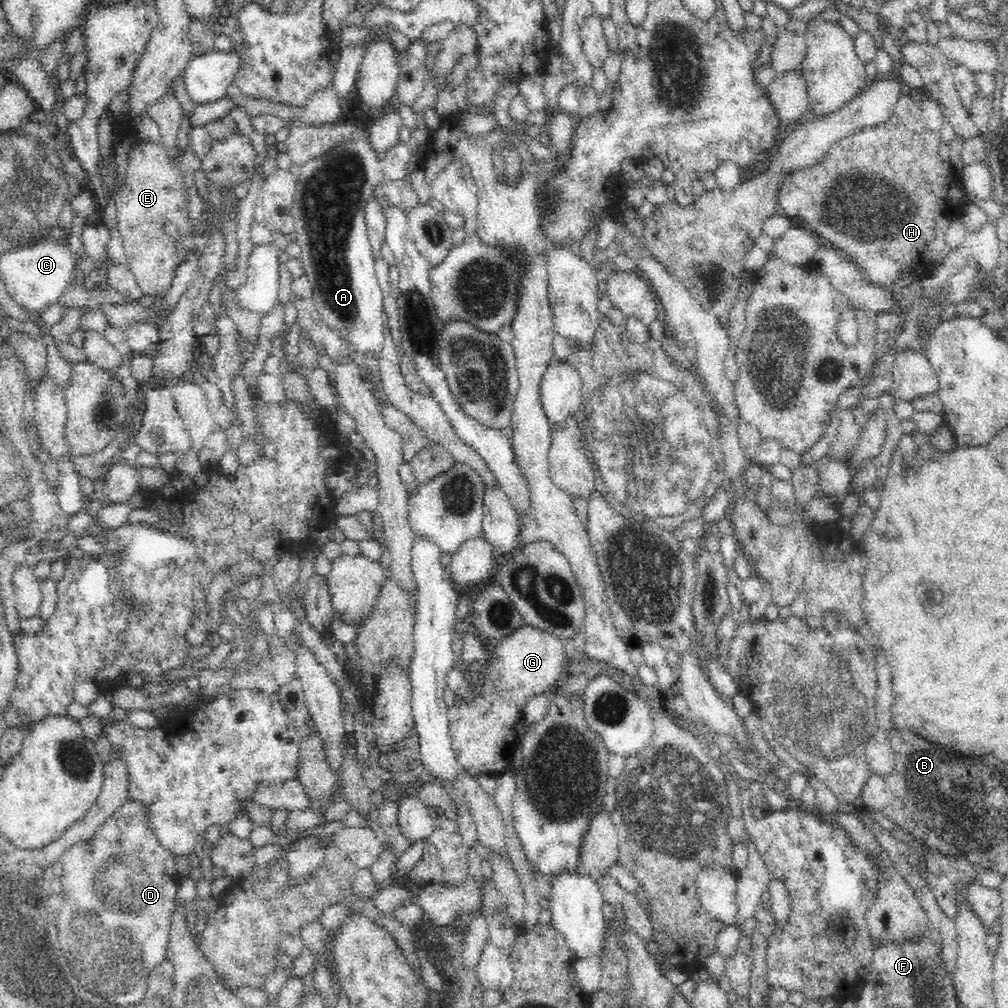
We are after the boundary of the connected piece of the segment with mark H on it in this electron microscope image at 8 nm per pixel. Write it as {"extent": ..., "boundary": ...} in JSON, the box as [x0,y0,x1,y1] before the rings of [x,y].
{"extent":[778,92,964,289],"boundary":[[[902,92],[893,108],[893,115],[888,121],[858,129],[850,136],[837,140],[818,164],[815,164],[812,168],[802,168],[802,170],[790,172],[787,180],[784,180],[784,184],[782,184],[782,188],[780,188],[778,194],[780,214],[789,219],[792,218],[792,216],[800,216],[800,218],[804,220],[803,222],[806,224],[806,228],[812,228],[820,238],[824,238],[828,244],[832,244],[834,249],[844,250],[844,252],[850,256],[850,262],[854,262],[857,268],[862,271],[864,279],[866,279],[870,285],[882,289],[890,287],[894,280],[896,280],[896,276],[903,270],[906,270],[906,268],[919,268],[920,271],[924,272],[926,270],[924,260],[943,260],[944,263],[944,259],[948,255],[948,247],[946,247],[946,243],[944,243],[943,239],[946,229],[954,220],[962,218],[964,212],[962,191],[960,191],[962,187],[960,174],[951,170],[950,163],[942,161],[938,154],[941,141],[939,132],[932,132],[922,128],[920,113],[921,111],[918,110],[918,102],[914,102],[914,99],[910,98],[910,95],[906,95]]]}

